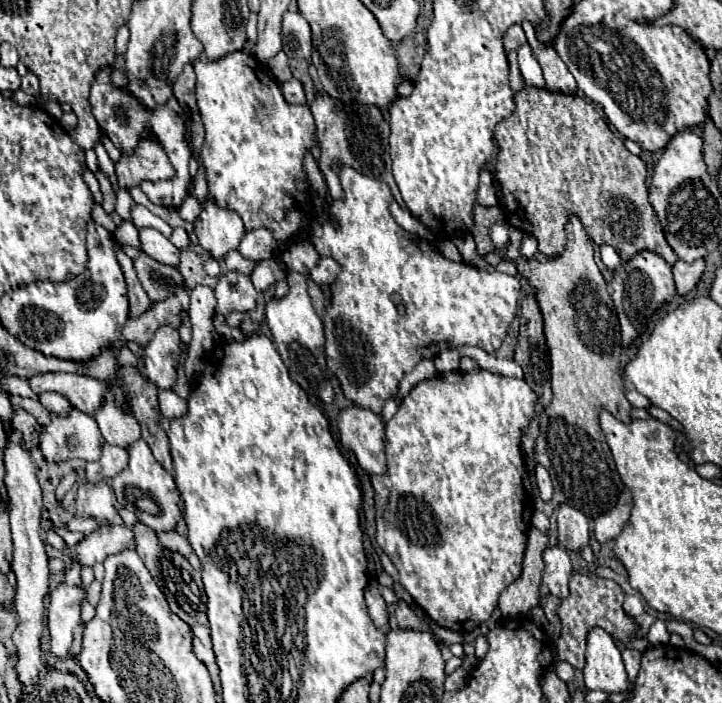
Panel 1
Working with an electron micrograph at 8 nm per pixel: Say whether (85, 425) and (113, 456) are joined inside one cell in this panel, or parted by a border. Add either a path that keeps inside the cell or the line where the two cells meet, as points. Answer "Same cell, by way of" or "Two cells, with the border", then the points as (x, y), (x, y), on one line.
Two cells, with the border (84, 463), (98, 461), (102, 454), (102, 445), (104, 445), (105, 442)

